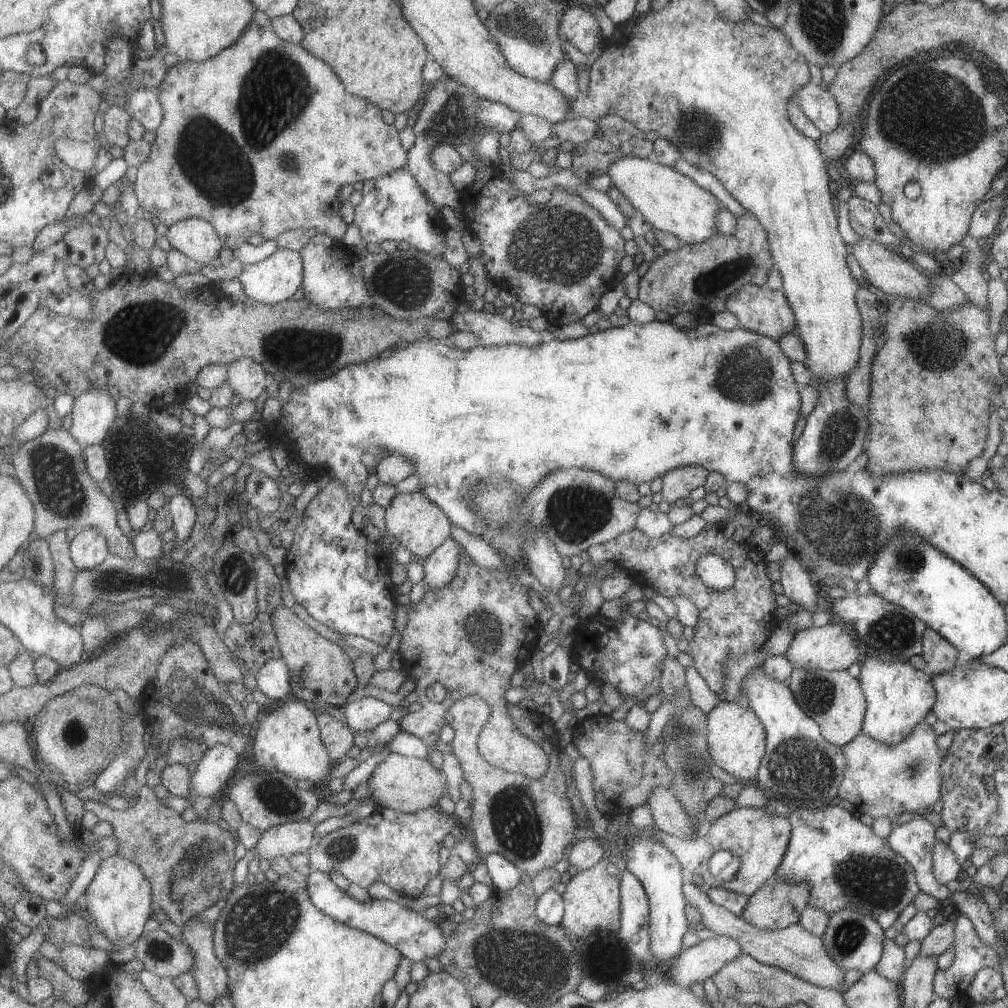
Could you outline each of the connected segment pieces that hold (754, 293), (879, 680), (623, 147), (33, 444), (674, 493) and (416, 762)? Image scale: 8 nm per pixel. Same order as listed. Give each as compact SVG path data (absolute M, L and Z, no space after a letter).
M743 285L727 297L725 308L737 318L739 328L767 336L774 341L795 329L793 312L782 290L772 291L767 286Z
M874 655L861 657L857 682L865 697L865 712L860 733L885 746L899 744L925 718L935 702L930 672L915 670L908 661L882 660Z
M605 115L597 118L597 126L599 128L595 130L593 138L587 140L587 142L583 142L583 144L576 143L575 150L571 152L571 168L577 178L585 180L586 178L605 174L607 166L611 162L615 162L617 158L623 158L623 156L633 156L643 159L651 159L653 157L652 142L645 137L644 132L639 132L627 120L623 120L617 115Z
M47 429L36 439L24 442L14 454L13 461L16 477L35 504L37 516L34 537L50 539L53 533L65 532L69 528L77 533L83 532L85 528L99 528L107 538L111 553L135 558L131 539L119 528L116 503L101 492L99 482L88 470L84 446L77 442L70 429Z
M683 466L667 471L662 477L660 493L667 502L683 500L697 486L702 486L708 471L701 466Z
M399 753L387 754L387 758L369 778L368 786L379 809L392 808L396 813L415 814L429 806L439 806L439 800L449 792L445 772L437 770L428 758L409 757Z

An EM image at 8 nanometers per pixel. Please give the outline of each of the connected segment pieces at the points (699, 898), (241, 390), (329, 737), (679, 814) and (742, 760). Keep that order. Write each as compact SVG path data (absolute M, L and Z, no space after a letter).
M685 881L683 886L681 886L681 890L686 904L697 908L697 912L701 914L699 927L711 930L715 935L723 935L731 938L731 940L735 940L735 944L739 944L742 953L749 954L751 958L755 958L755 960L763 964L777 966L777 968L798 976L809 984L833 989L838 993L845 992L845 986L843 986L845 971L841 970L829 958L827 950L821 944L821 937L813 936L813 934L807 932L805 928L801 928L797 923L776 931L763 930L756 926L751 926L740 916L735 916L735 914L731 914L731 911L713 904L713 901L709 900L703 888L697 888L697 886L693 886L693 884Z
M242 358L229 365L227 381L235 392L235 400L255 402L269 385L267 370L253 358Z
M326 709L318 713L317 720L321 729L321 740L325 743L331 760L337 764L347 757L347 752L355 745L355 732L350 725L333 718Z
M655 786L649 792L645 805L649 807L654 827L659 831L664 831L680 839L691 839L693 822L685 814L683 806L675 800L670 788Z
M719 701L706 714L706 750L716 768L725 770L729 776L747 785L753 783L759 768L759 760L765 752L764 728L753 710L737 703Z

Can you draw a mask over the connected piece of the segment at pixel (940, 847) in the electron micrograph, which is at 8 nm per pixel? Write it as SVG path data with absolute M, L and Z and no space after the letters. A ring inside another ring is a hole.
M935 841L933 844L932 873L941 886L953 886L962 882L961 867L955 860L953 850L945 842Z

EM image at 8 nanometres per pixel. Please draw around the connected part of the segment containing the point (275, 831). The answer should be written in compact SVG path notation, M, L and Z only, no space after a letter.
M309 818L261 832L261 837L253 848L257 852L256 857L259 861L272 861L280 856L308 855L315 845L315 827L315 822Z

